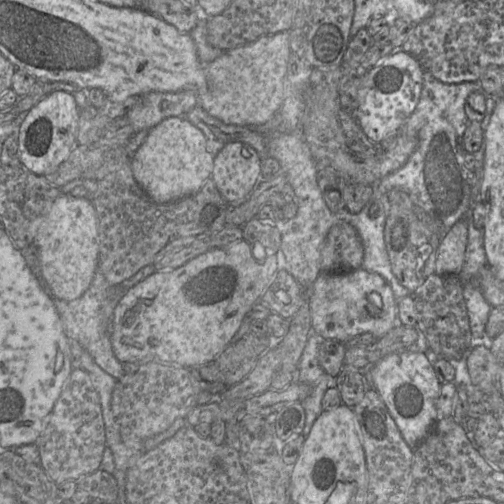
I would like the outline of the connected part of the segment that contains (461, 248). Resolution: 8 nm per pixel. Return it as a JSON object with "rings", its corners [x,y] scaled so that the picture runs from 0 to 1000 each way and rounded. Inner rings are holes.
{"rings":[[[915,435],[877,468],[863,526],[863,544],[911,550],[923,520],[929,482],[929,438]]]}

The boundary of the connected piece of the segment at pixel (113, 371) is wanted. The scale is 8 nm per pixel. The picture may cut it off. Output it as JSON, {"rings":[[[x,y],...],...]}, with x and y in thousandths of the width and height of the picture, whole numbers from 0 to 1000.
{"rings":[[[294,524],[240,563],[220,565],[202,540],[192,534],[177,571],[161,589],[143,597],[103,589],[135,671],[151,675],[165,692],[179,700],[190,722],[228,752],[238,752],[248,742],[244,722],[228,706],[220,679],[222,635],[228,609],[240,589],[260,569],[308,538],[306,526]]]}

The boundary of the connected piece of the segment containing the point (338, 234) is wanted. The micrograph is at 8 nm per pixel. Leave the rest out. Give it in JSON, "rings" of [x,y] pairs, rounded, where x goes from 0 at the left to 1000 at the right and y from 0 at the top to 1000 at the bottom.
{"rings":[[[688,440],[663,446],[637,492],[637,536],[669,542],[718,530],[722,488],[708,456]]]}

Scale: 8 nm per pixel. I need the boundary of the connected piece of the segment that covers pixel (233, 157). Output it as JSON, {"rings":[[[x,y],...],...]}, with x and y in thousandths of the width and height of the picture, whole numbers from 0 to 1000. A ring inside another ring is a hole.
{"rings":[[[454,282],[427,310],[419,351],[454,405],[476,405],[520,355],[520,313],[492,286]]]}

